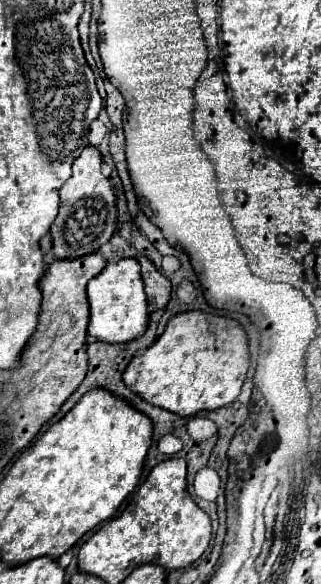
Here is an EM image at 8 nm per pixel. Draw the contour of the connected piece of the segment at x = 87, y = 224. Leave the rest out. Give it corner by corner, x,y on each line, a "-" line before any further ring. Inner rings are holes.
84,147
80,157
72,163
72,175
60,189
60,213
52,223
50,235
54,239
54,255
60,259
82,257
98,251
116,231
116,205
108,177
102,175
102,155
98,147

